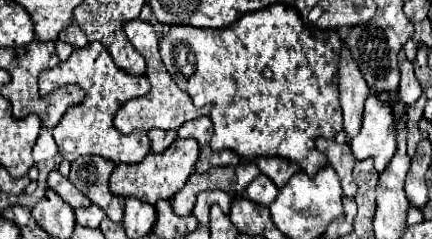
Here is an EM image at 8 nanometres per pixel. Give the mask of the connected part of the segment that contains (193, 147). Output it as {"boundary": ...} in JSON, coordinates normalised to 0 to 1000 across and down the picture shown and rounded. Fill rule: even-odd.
{"boundary":[[[412,577],[375,644],[347,636],[319,686],[273,686],[255,736],[255,795],[269,820],[282,820],[282,828],[310,820],[343,854],[361,854],[375,828],[398,828],[431,770],[435,736],[444,728],[458,644],[463,644],[463,619],[458,619],[458,594],[449,594],[449,577],[431,577],[431,586]]]}

